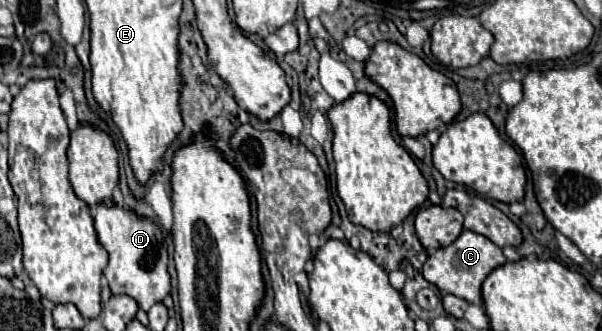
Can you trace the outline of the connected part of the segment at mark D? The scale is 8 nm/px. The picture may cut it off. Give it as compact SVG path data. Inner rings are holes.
M116 203L96 205L90 209L98 241L102 241L104 249L110 255L108 267L104 269L104 277L110 283L114 295L130 295L138 301L140 309L148 311L154 303L162 301L170 293L170 273L168 273L168 243L166 233L160 225L156 225L150 217L142 217L132 209L120 207Z

